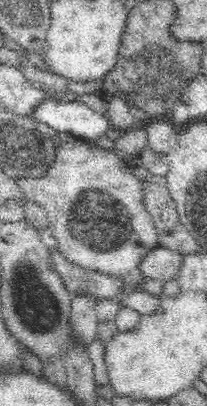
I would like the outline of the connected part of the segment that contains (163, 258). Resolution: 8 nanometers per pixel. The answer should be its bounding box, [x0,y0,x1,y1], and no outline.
[143,247,187,280]

